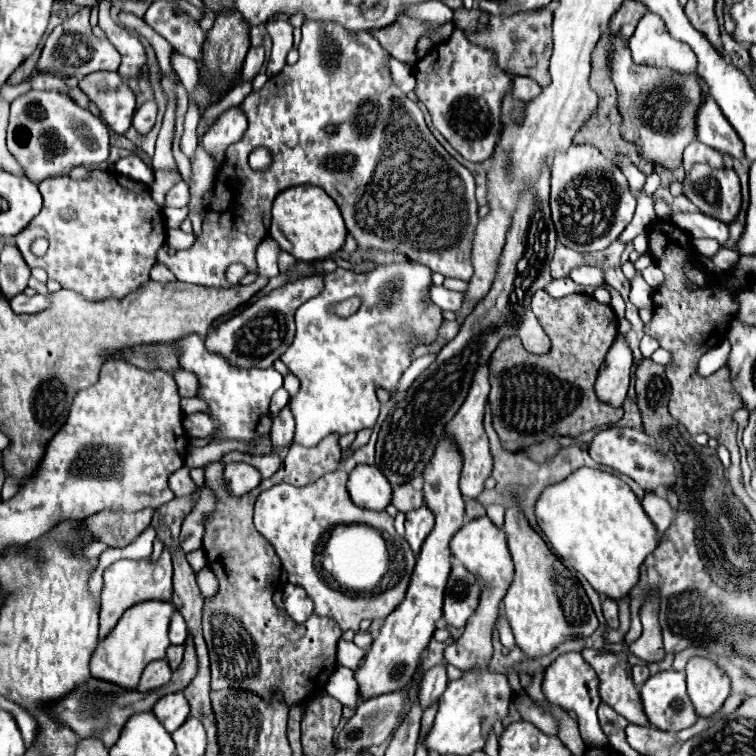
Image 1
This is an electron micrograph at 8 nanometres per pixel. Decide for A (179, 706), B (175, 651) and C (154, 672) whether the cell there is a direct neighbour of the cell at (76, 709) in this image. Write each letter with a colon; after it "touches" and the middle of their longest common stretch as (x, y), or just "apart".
A: touches (164, 696)
B: touches (182, 659)
C: touches (156, 687)

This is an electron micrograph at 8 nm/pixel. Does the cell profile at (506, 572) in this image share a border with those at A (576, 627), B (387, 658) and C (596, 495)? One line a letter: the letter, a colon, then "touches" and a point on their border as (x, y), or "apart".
A: touches (512, 563)
B: touches (453, 536)
C: apart

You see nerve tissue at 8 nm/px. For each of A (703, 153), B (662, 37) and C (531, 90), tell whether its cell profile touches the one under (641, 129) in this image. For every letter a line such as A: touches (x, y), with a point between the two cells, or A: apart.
A: touches (685, 148)
B: touches (655, 65)
C: apart

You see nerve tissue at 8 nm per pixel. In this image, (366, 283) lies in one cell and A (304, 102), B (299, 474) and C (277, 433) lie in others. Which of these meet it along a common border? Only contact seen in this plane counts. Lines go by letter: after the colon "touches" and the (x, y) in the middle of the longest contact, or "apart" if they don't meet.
A: touches (422, 263)
B: touches (318, 442)
C: touches (294, 422)

